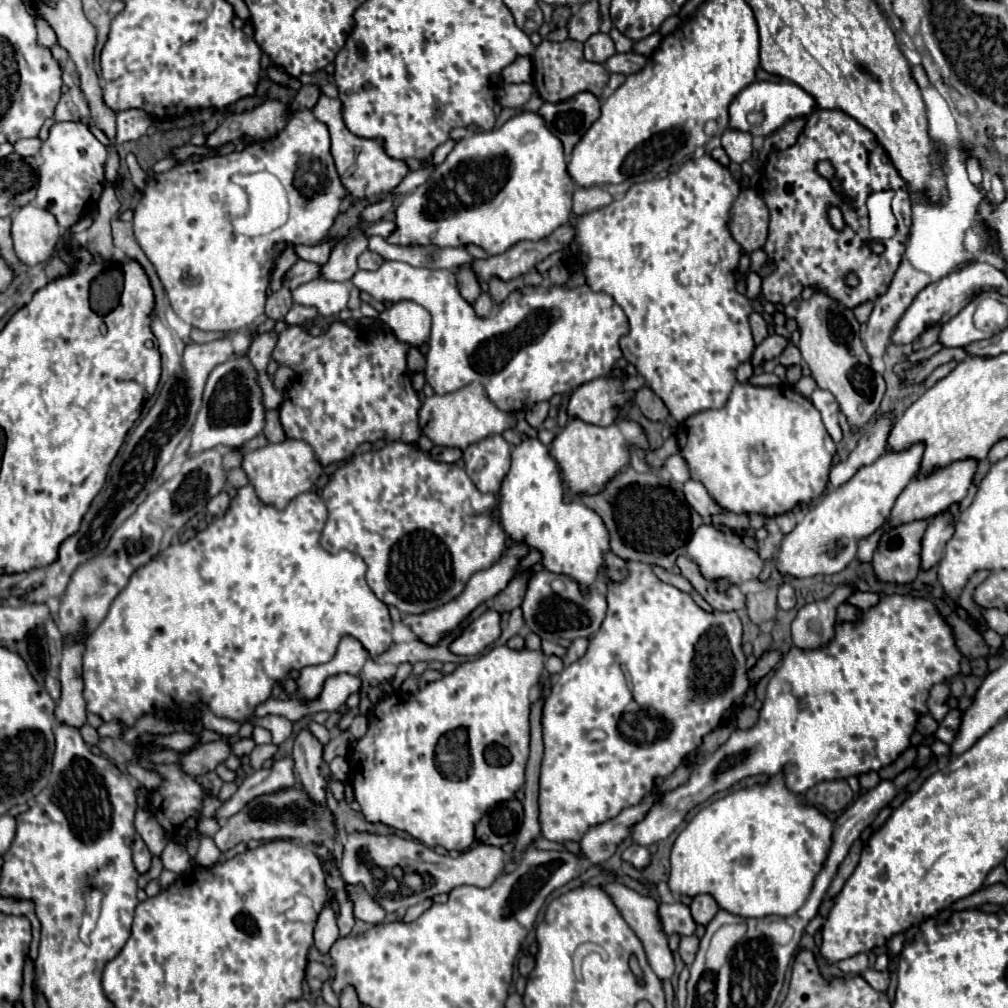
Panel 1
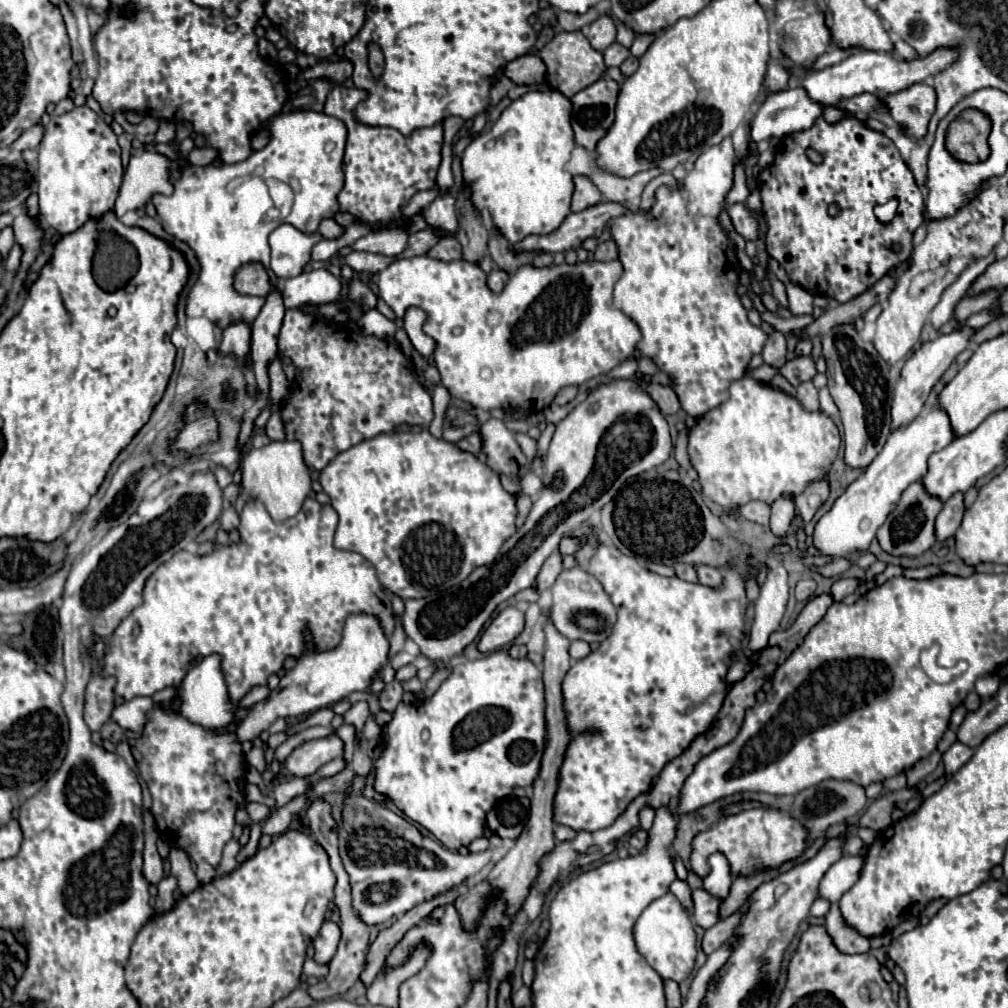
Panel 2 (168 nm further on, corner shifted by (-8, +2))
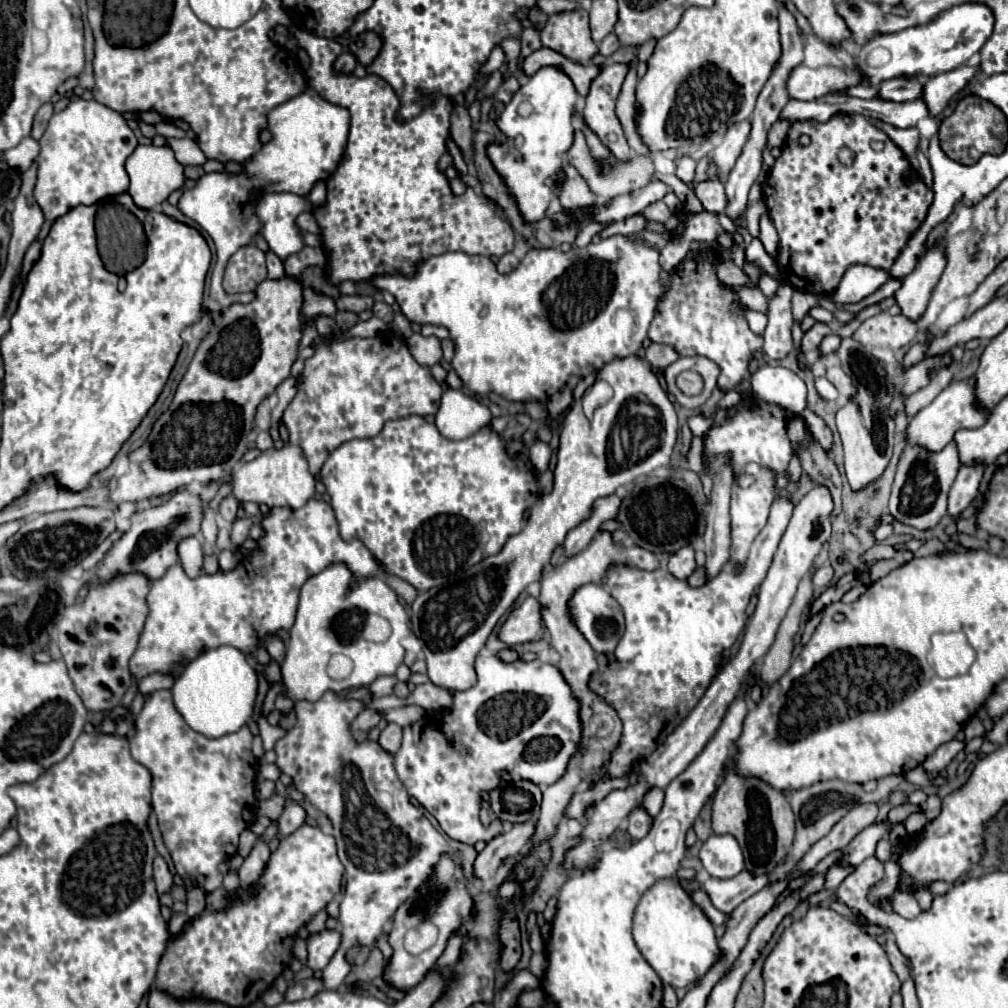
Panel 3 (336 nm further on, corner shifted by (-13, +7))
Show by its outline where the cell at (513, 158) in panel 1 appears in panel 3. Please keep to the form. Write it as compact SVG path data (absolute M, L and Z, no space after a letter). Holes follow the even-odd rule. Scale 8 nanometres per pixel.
M555 65L541 67L537 73L527 77L527 83L523 83L511 103L505 105L505 115L499 117L501 121L505 121L505 141L501 145L493 143L493 147L489 147L489 159L507 181L525 221L529 223L543 219L551 199L557 197L557 187L553 187L553 179L557 179L557 167L563 167L559 151L567 151L569 143L573 143L571 117L577 97L579 95L573 87L573 81L565 71ZM521 103L531 105L533 113L529 117L521 117L517 113L517 107ZM517 135L521 135L521 147L517 147L515 151Z

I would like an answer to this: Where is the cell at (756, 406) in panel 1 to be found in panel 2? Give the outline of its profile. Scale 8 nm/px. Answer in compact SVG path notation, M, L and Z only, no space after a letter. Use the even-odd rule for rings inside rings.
M748 374L732 384L730 400L696 418L696 424L690 428L688 434L690 434L688 444L690 462L698 472L704 496L728 508L744 506L752 500L772 504L780 496L802 494L806 486L828 476L842 442L840 432L830 416L822 412L808 412L794 396L770 384L758 382Z

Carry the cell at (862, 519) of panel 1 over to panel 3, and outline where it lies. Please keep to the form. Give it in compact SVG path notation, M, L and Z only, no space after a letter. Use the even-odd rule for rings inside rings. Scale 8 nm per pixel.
M975 379L965 381L953 381L949 387L945 387L933 403L929 403L925 409L921 409L907 425L907 439L909 445L917 443L929 451L941 451L959 429L973 429L987 423L989 409L981 407L975 397Z

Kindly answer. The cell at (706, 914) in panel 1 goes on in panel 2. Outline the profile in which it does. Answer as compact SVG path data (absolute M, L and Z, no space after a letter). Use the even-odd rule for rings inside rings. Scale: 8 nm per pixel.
M716 852L708 858L708 864L710 864L710 874L704 878L704 890L708 894L712 894L714 898L724 900L728 896L728 888L732 884L728 860L720 852Z

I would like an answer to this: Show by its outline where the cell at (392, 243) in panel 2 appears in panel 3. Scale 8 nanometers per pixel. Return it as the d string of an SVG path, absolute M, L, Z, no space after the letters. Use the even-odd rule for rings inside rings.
M307 211L307 213L301 213L299 217L297 217L297 227L301 229L301 231L309 231L309 233L321 233L321 229L317 227L317 223L315 223L315 219L313 219L313 215Z

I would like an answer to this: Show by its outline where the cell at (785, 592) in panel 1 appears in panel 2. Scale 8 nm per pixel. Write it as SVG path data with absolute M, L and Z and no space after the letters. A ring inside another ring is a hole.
M802 578L802 580L796 584L796 588L794 588L794 596L796 596L798 602L806 602L806 600L812 598L814 590L816 590L816 582L814 582L812 578Z

